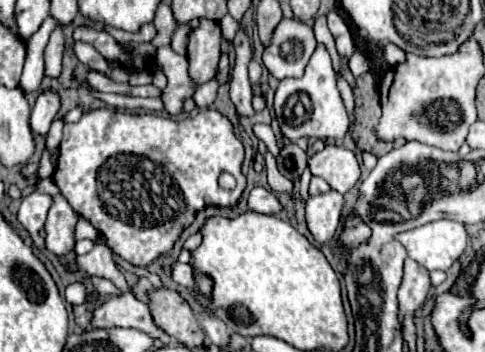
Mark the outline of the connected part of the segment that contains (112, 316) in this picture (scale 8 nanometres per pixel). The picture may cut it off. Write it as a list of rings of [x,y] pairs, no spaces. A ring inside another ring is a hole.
[[[124,280],[124,294],[116,296],[112,300],[106,300],[104,304],[96,306],[92,310],[90,326],[92,328],[112,328],[112,326],[124,326],[124,328],[136,328],[148,334],[154,334],[158,328],[152,322],[148,304],[136,300],[130,294],[130,288]]]

